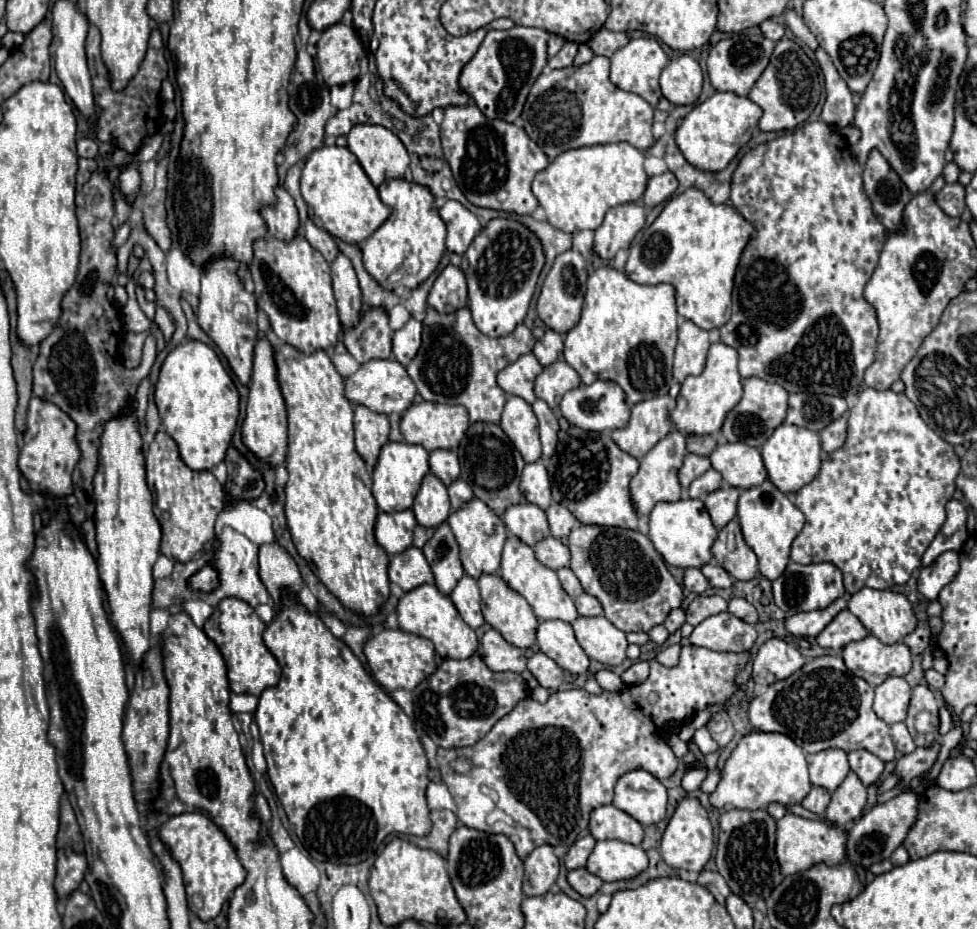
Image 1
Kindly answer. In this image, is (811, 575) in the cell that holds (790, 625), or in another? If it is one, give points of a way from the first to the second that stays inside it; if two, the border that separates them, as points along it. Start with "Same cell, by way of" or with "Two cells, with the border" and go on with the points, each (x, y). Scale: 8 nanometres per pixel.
Two cells, with the border (789, 613), (806, 612), (807, 609)

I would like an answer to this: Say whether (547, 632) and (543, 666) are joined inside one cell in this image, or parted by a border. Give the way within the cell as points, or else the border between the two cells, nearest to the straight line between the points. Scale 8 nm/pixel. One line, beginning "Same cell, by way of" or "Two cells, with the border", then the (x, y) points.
Two cells, with the border (535, 649), (548, 655), (568, 675)

